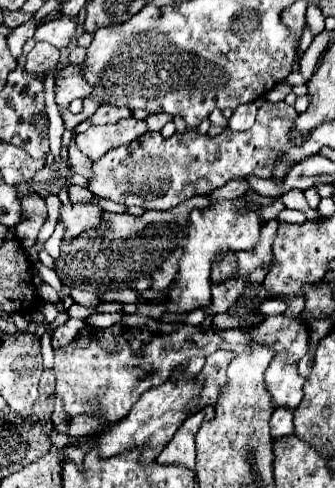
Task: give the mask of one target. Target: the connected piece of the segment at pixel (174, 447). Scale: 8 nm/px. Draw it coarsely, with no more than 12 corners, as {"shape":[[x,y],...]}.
{"shape":[[211,408],[191,414],[157,456],[161,464],[195,468],[195,434]]}

